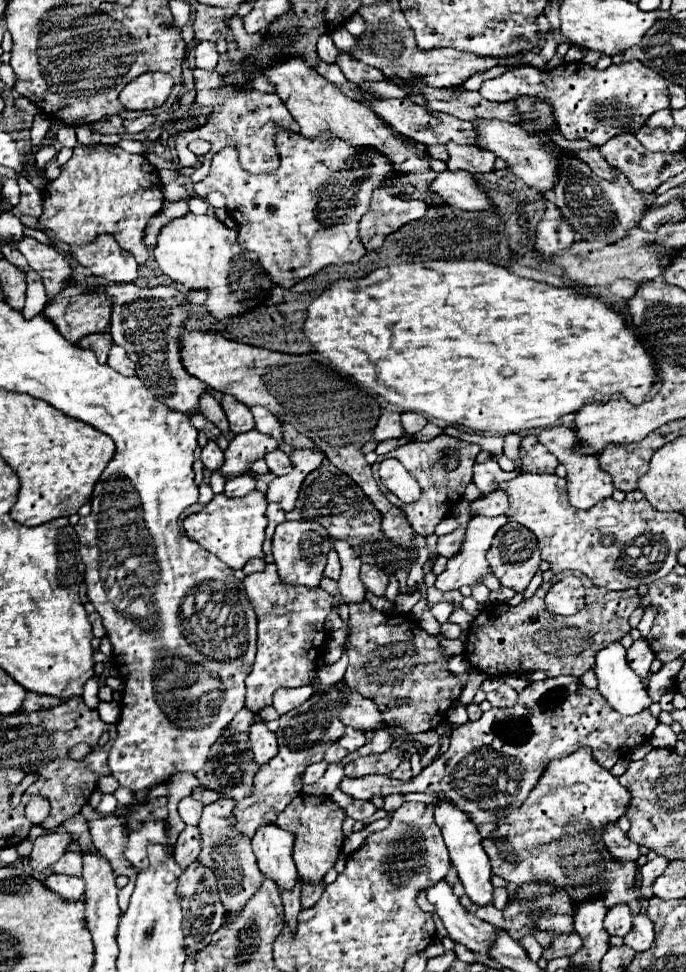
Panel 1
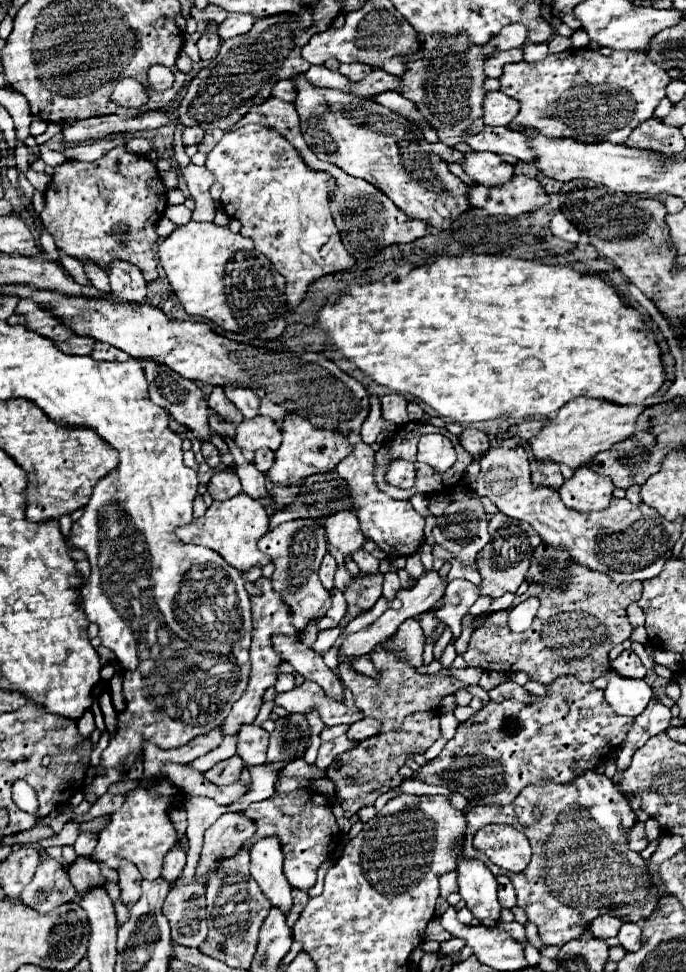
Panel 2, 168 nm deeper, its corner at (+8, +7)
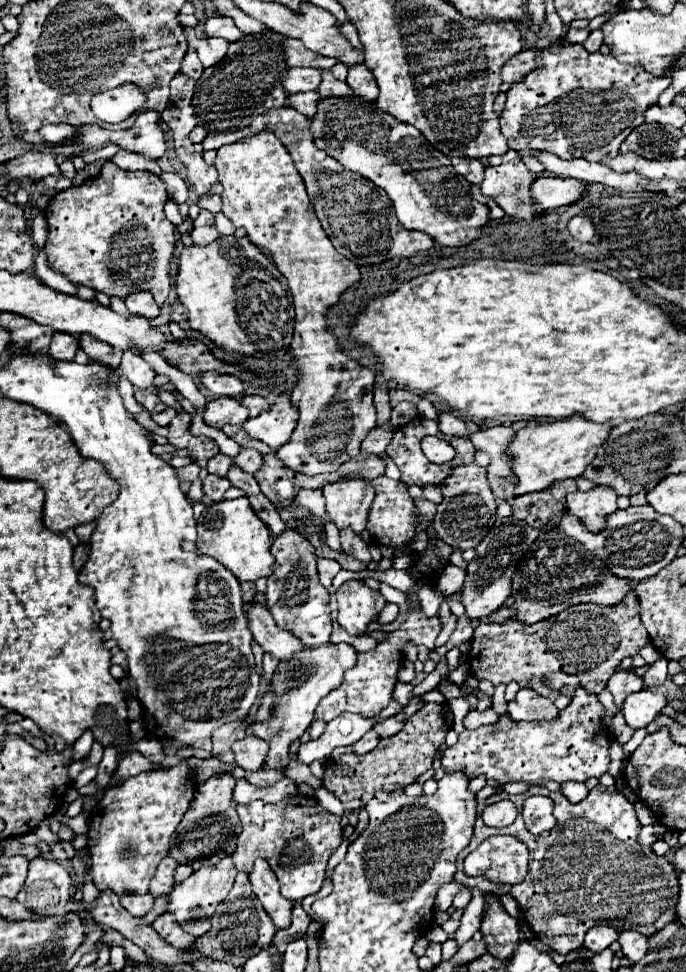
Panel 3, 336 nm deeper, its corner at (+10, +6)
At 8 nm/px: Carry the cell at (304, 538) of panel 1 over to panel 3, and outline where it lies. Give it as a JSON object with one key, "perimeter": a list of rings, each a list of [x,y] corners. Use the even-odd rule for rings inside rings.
{"perimeter":[[[287,527],[281,535],[277,535],[273,539],[271,545],[271,555],[275,557],[275,563],[279,567],[275,567],[273,575],[267,579],[267,607],[275,619],[275,623],[293,633],[295,637],[299,637],[307,647],[319,647],[323,643],[329,643],[329,633],[331,633],[331,607],[329,607],[329,593],[327,589],[319,583],[317,577],[317,555],[313,551],[313,545],[309,543],[309,539],[305,539],[305,535],[301,535],[299,531]]]}

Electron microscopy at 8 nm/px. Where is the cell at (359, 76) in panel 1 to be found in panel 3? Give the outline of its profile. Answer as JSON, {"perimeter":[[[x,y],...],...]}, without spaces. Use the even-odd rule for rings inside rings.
{"perimeter":[[[353,65],[349,67],[349,75],[347,75],[347,85],[361,95],[367,101],[375,101],[377,99],[377,83],[373,79],[373,73],[363,65]]]}

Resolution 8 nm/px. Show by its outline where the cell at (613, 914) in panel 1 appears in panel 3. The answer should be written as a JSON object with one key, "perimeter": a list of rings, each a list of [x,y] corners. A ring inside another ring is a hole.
{"perimeter":[[[595,925],[587,931],[585,935],[585,947],[591,949],[593,953],[601,953],[603,949],[607,949],[613,941],[617,941],[619,933],[613,927],[607,925]]]}

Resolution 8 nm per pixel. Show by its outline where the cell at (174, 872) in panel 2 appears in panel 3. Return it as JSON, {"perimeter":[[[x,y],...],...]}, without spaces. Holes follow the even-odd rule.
{"perimeter":[[[165,857],[165,859],[159,863],[157,873],[155,873],[155,877],[151,879],[151,887],[149,887],[149,893],[151,893],[153,897],[157,897],[157,895],[167,895],[167,893],[173,891],[173,887],[175,887],[173,875],[175,875],[175,869],[177,869],[177,867],[179,867],[179,863],[175,863],[173,857]]]}

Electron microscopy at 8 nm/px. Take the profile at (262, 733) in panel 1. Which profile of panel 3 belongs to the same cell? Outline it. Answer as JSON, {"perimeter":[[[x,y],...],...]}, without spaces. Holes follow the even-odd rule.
{"perimeter":[[[253,733],[243,737],[241,741],[233,743],[235,763],[247,771],[257,771],[265,763],[265,755],[269,751],[269,745],[263,739],[257,739]]]}

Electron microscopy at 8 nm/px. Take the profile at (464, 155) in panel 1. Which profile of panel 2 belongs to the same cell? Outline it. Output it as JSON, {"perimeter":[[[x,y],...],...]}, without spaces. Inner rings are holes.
{"perimeter":[[[471,152],[465,154],[463,170],[483,186],[501,186],[513,180],[513,164],[503,162],[497,154],[491,152]]]}

